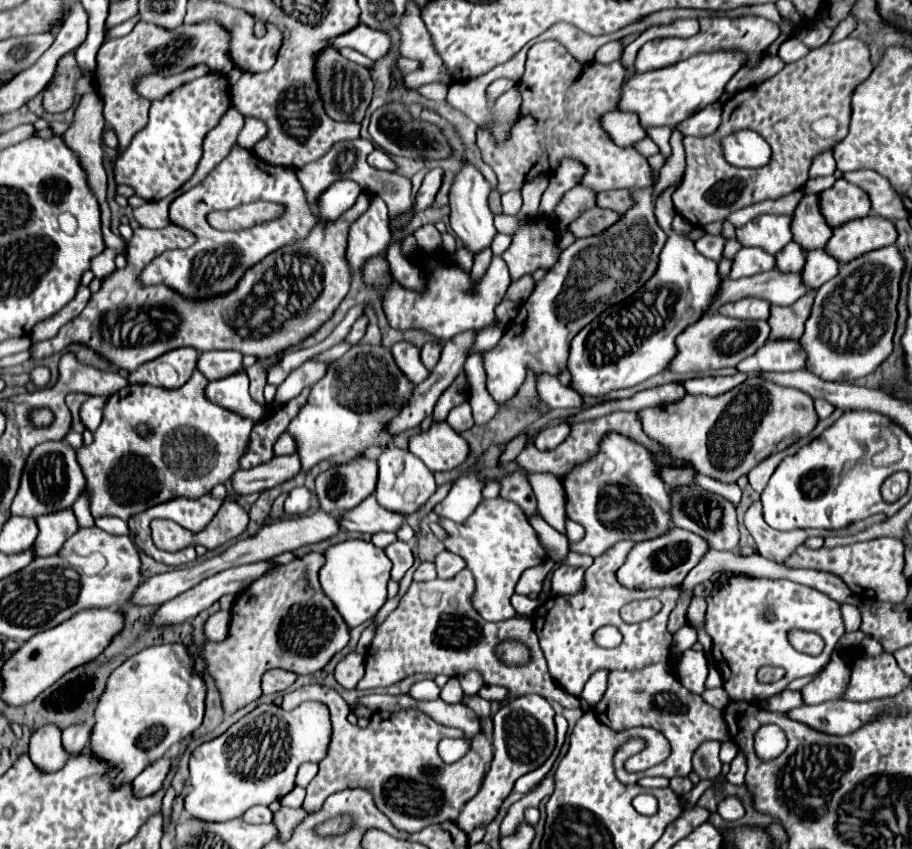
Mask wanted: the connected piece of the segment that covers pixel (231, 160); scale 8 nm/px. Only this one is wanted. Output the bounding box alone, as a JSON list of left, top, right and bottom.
[142,145,316,300]

